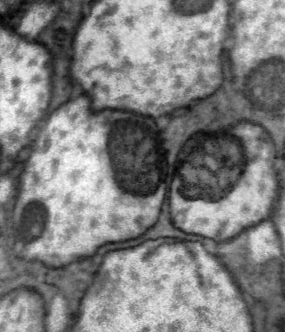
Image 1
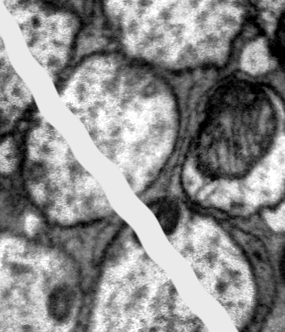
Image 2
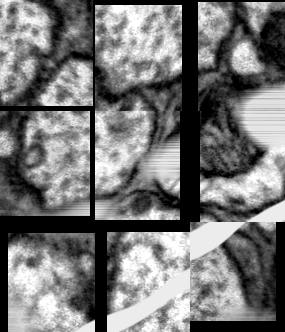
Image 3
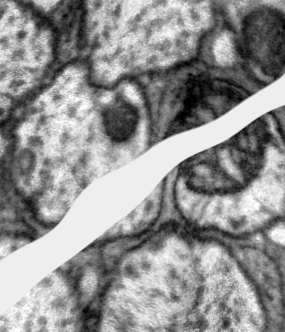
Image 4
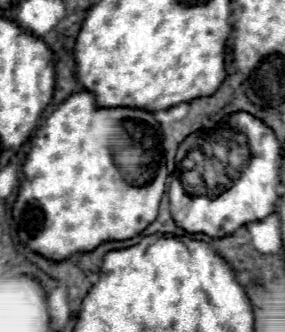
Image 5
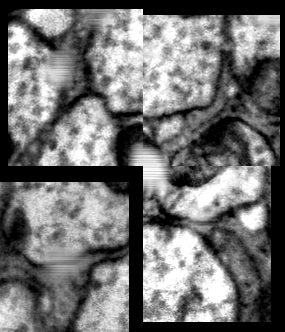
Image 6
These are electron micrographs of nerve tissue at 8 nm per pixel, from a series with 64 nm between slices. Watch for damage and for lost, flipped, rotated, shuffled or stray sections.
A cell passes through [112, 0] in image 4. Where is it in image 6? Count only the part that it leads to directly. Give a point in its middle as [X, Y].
[154, 50]

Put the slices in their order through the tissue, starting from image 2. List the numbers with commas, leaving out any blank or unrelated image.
2, 3, 4, 6, 5, 1

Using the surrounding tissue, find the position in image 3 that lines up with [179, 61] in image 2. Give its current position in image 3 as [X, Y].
[158, 67]

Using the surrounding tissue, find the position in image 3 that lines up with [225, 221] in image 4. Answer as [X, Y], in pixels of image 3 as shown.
[220, 202]

